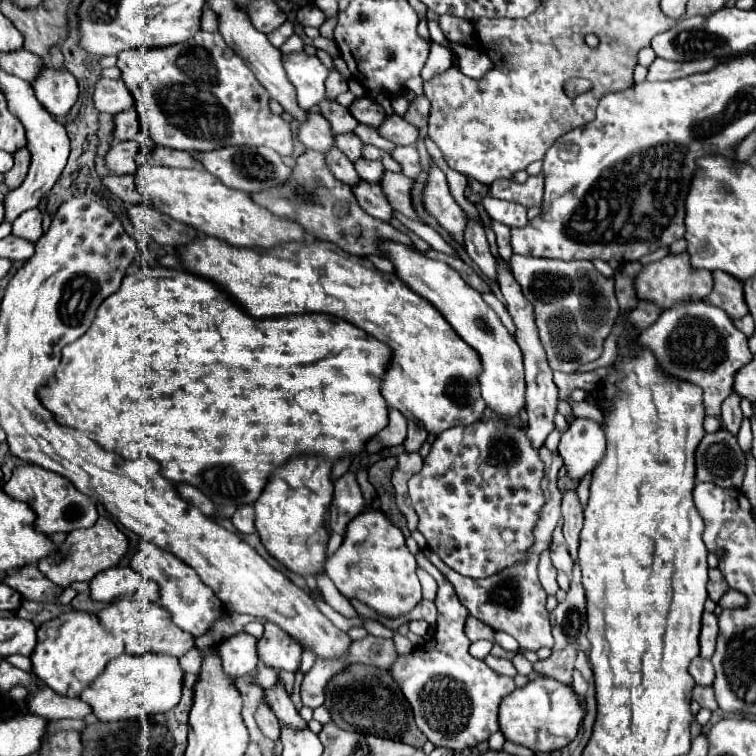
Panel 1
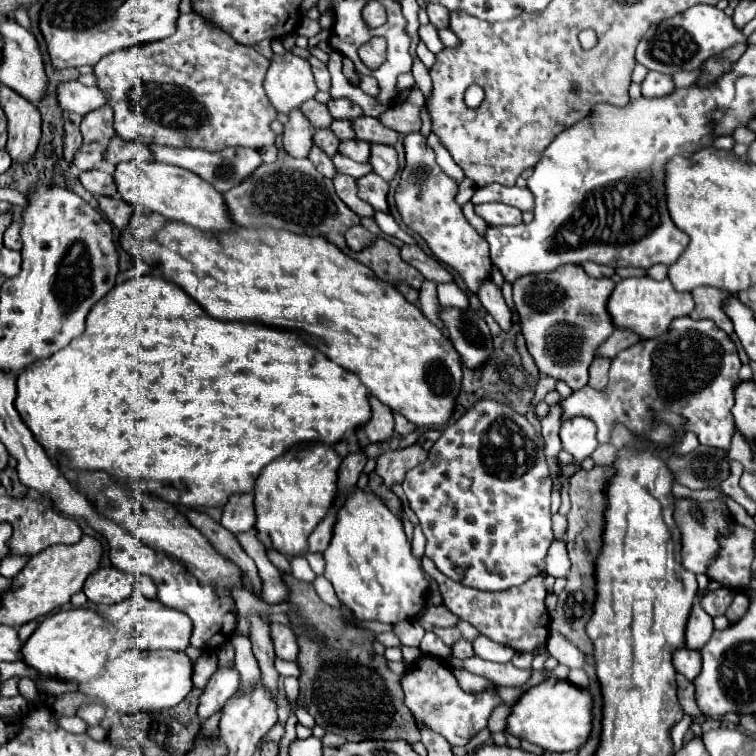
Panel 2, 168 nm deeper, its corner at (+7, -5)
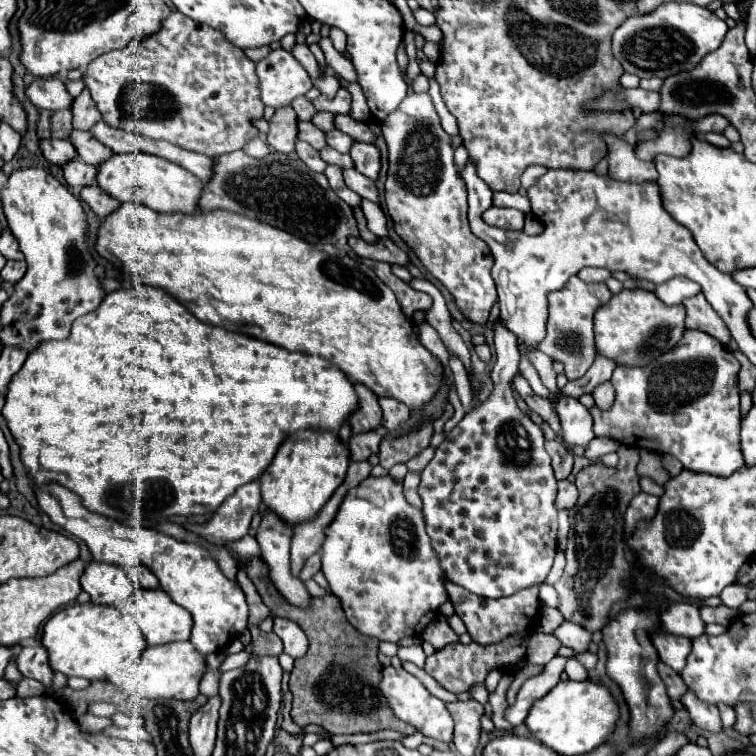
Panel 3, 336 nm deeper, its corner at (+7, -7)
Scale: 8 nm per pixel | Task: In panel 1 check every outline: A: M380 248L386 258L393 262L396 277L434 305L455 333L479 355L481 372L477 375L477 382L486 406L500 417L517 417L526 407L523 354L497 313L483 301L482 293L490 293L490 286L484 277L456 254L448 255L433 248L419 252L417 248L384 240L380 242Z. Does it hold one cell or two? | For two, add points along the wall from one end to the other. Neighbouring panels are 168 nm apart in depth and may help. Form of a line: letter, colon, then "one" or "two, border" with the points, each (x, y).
A: two, border (421, 252), (428, 258), (442, 260), (465, 283), (481, 293)

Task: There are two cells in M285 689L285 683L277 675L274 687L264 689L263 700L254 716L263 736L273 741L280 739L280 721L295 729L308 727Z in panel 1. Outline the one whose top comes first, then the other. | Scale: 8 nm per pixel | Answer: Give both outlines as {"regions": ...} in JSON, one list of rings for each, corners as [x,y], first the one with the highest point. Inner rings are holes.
{"regions":[[[[277,675],[274,687],[264,689],[263,700],[275,716],[281,722],[292,726],[295,729],[304,729],[308,727],[308,723],[296,711],[290,694],[285,690],[285,683]]],[[[261,700],[254,717],[259,726],[258,729],[263,733],[265,738],[273,741],[280,739],[280,720],[271,711],[271,708],[267,706],[267,703],[264,703],[264,700]]]]}

